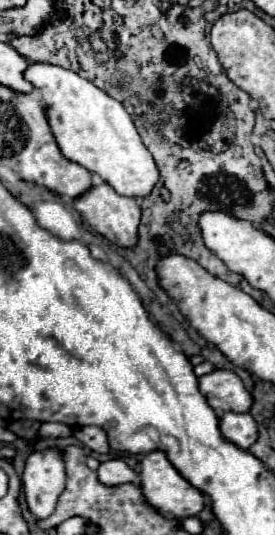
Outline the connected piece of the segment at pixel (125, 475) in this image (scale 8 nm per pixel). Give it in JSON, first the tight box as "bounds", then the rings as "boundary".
{"bounds":[98,459,136,485],"boundary":[[[110,459],[100,463],[98,467],[98,479],[104,485],[122,485],[122,483],[132,483],[136,481],[136,473],[120,459]]]}

